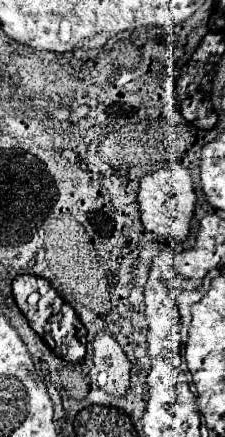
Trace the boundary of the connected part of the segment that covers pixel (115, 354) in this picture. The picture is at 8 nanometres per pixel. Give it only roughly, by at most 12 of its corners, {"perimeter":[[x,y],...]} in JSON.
{"perimeter":[[109,332],[95,336],[93,384],[123,398],[129,390],[125,352]]}

